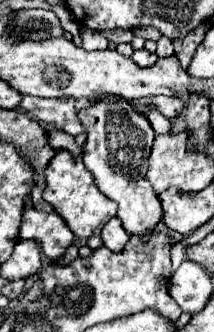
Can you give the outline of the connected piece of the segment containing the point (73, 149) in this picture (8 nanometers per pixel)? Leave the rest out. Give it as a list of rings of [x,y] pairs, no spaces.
[[[49,130],[49,144],[55,148],[55,150],[69,150],[73,156],[79,156],[79,150],[81,146],[75,142],[73,136],[61,132],[61,130]]]

